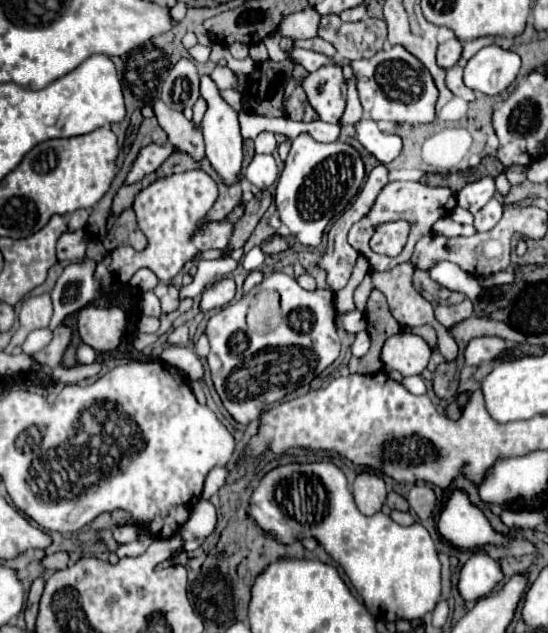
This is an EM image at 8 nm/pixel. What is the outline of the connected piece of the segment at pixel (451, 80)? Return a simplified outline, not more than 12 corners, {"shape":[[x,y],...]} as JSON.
{"shape":[[451,66],[445,76],[447,86],[455,96],[471,102],[475,92],[463,84],[461,70]]}

